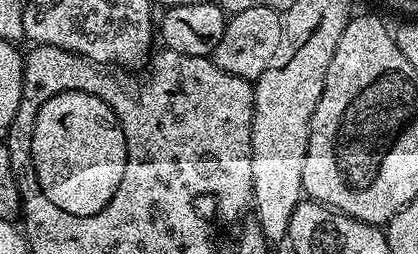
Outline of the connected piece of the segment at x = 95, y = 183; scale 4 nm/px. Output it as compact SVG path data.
M62 91L41 103L29 131L29 152L39 185L68 214L98 214L118 190L126 168L125 132L106 102L85 91Z

